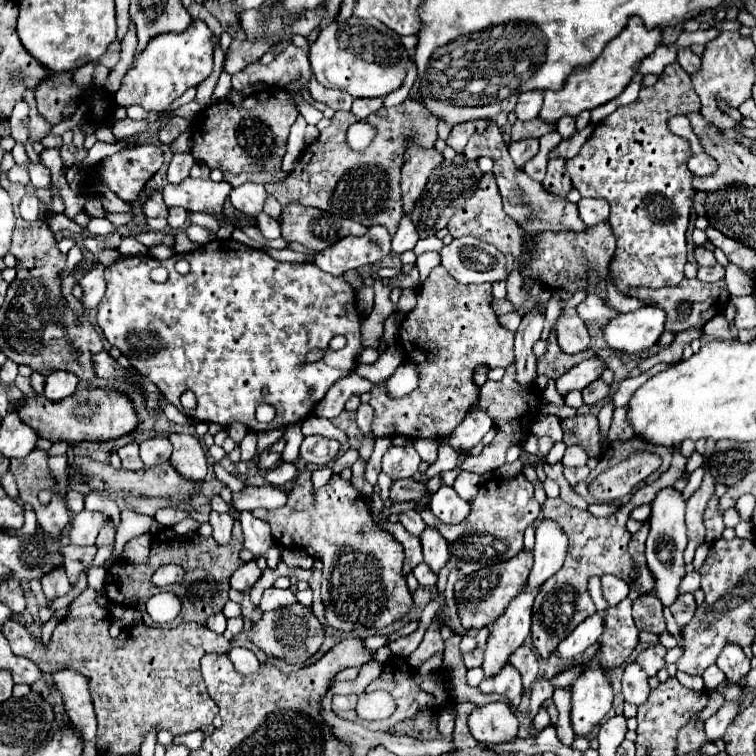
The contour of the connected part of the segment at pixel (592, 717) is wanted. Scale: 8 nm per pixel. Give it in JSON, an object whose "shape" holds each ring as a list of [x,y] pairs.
{"shape":[[[590,665],[584,669],[580,679],[572,685],[572,729],[576,735],[588,735],[600,719],[612,709],[612,683],[606,677],[606,671],[602,667]]]}

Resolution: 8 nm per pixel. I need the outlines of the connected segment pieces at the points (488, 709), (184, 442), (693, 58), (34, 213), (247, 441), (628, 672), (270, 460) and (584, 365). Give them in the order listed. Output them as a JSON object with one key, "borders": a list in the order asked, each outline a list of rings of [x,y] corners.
{"borders":[[[[490,703],[476,707],[468,719],[470,733],[480,743],[500,745],[510,743],[518,737],[520,721],[506,703]]],[[[172,433],[168,439],[174,445],[170,465],[176,469],[176,473],[180,473],[182,479],[202,481],[206,477],[208,463],[200,441],[192,435],[178,435],[178,433]]],[[[690,47],[678,49],[676,59],[678,59],[680,67],[682,67],[688,75],[692,75],[692,73],[696,73],[696,71],[700,69],[700,57],[698,57],[696,53],[692,53],[692,51],[690,51]]],[[[24,197],[20,203],[20,215],[26,221],[36,221],[38,219],[38,199],[36,197]]],[[[248,433],[244,437],[244,441],[240,443],[240,449],[242,449],[242,457],[240,461],[250,461],[256,453],[256,433]]],[[[628,663],[622,675],[622,693],[626,697],[628,703],[632,705],[642,705],[648,695],[650,695],[650,687],[648,687],[648,675],[644,673],[644,669],[638,663]]],[[[264,451],[264,453],[262,453],[262,457],[260,457],[260,467],[262,467],[262,469],[272,469],[280,459],[282,459],[282,453]]],[[[588,359],[578,363],[576,367],[572,367],[570,371],[564,373],[564,377],[560,377],[556,381],[556,389],[562,397],[566,397],[570,391],[578,389],[582,391],[584,387],[588,387],[592,381],[596,381],[604,371],[604,363],[600,359]]]]}

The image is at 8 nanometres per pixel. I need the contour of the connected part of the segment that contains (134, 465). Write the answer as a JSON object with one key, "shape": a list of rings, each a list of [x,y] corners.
{"shape":[[[128,443],[128,445],[122,445],[118,449],[118,455],[122,459],[122,469],[126,471],[134,471],[134,469],[142,469],[144,463],[138,455],[138,443]]]}

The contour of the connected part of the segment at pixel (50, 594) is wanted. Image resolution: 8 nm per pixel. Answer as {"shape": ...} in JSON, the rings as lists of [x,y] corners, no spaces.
{"shape":[[[60,567],[60,571],[52,571],[52,575],[44,575],[44,579],[40,581],[42,581],[42,591],[48,599],[58,599],[72,589],[64,567]]]}

